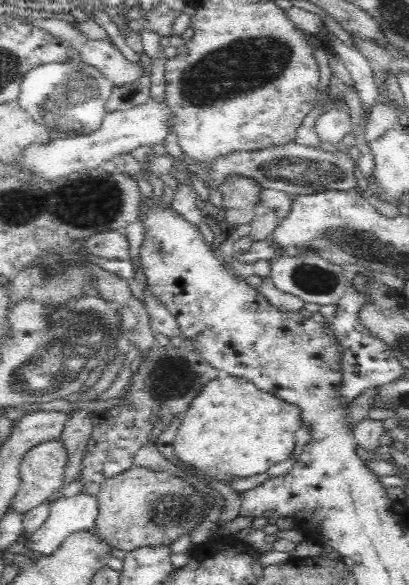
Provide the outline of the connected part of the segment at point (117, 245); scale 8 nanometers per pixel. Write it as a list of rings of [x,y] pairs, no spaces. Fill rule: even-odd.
[[[124,229],[107,231],[86,238],[89,254],[107,258],[107,260],[129,260],[129,241]]]

